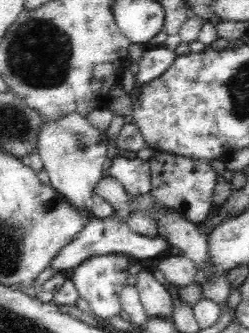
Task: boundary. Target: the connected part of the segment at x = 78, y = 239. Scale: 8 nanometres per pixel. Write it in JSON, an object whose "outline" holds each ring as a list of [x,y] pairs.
{"outline":[[[93,216],[87,224],[81,229],[81,232],[75,237],[73,242],[69,242],[61,248],[57,256],[51,260],[49,266],[55,268],[57,272],[68,273],[71,269],[81,264],[86,257],[97,253],[121,253],[129,256],[135,256],[140,259],[155,258],[155,256],[164,256],[165,250],[169,248],[169,242],[161,235],[153,238],[145,238],[143,235],[135,234],[130,230],[125,220],[117,216],[98,218]]]}

